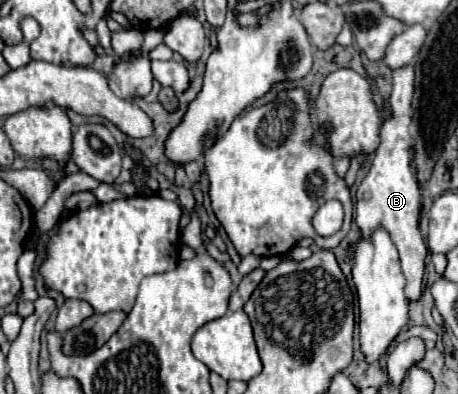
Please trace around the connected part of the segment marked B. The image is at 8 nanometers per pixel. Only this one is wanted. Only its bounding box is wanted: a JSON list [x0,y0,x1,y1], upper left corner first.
[355,66,427,302]

